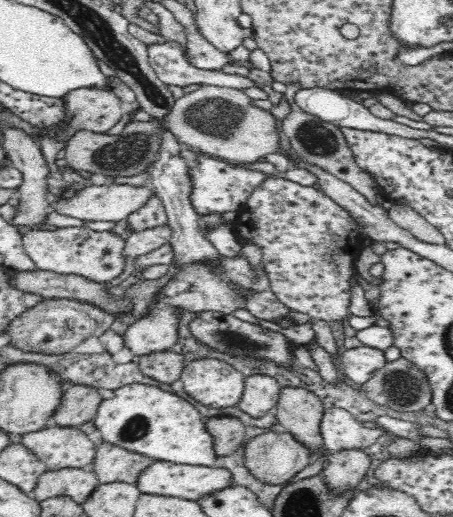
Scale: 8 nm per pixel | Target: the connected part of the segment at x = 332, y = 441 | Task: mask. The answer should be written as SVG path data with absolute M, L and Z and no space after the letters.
M339 407L324 409L319 430L323 436L323 444L330 453L343 449L367 449L381 435L388 435L391 441L399 437L378 427L366 428L347 410Z

